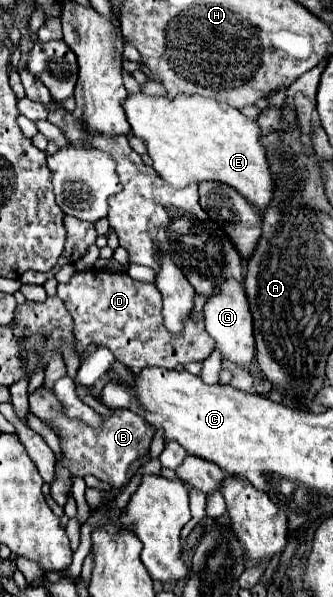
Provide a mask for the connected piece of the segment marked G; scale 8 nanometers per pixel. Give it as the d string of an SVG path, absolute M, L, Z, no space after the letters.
M227 279L219 289L219 295L207 299L205 303L205 329L215 339L215 349L221 353L223 361L233 363L235 367L249 369L255 357L255 339L253 339L253 323L247 307L247 297L243 291L243 283L235 283L235 279Z

